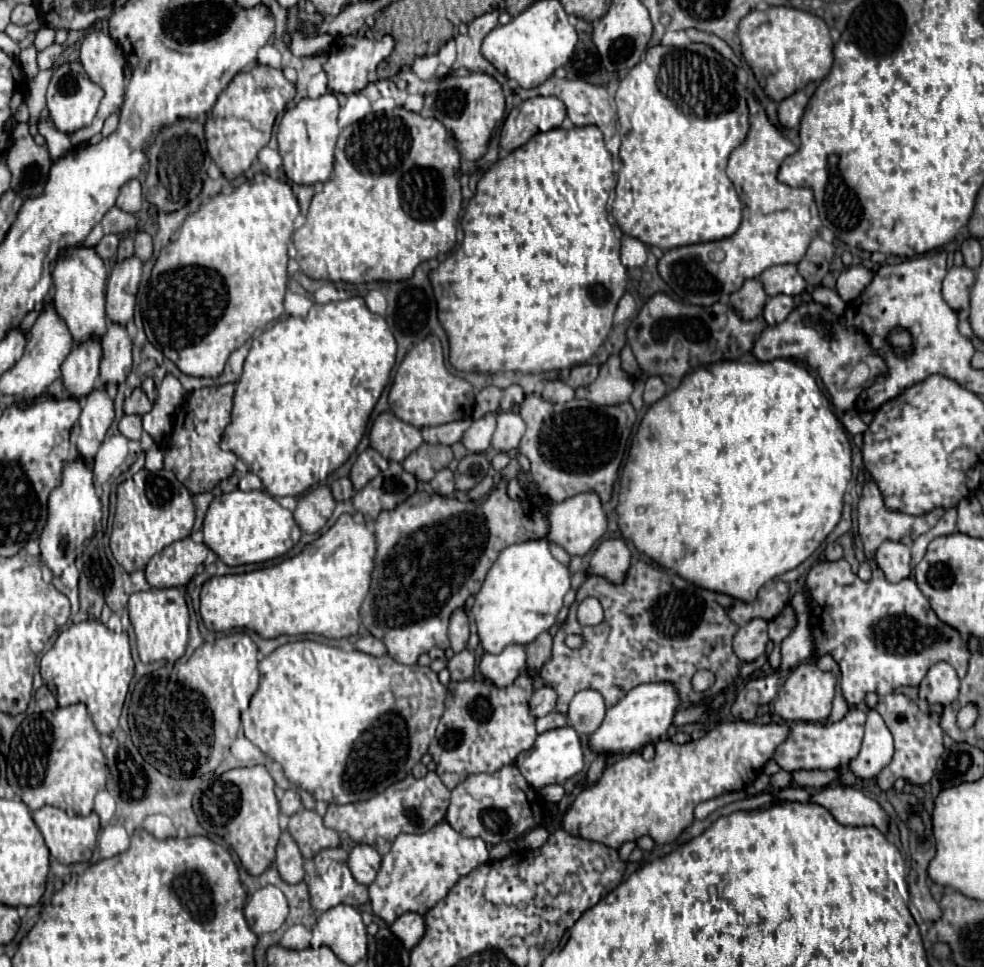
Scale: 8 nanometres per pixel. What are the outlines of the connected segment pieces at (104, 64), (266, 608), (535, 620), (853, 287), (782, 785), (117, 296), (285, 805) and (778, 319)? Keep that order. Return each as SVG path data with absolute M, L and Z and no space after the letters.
M92 31L92 33L86 35L86 39L82 41L82 47L80 47L80 63L84 65L86 73L90 75L90 79L92 79L94 83L98 83L98 85L104 87L104 93L106 93L106 95L104 95L104 99L102 99L102 103L100 103L98 115L94 117L94 123L92 123L90 127L82 127L82 129L78 129L78 131L74 131L74 133L70 135L70 143L72 143L74 147L86 143L92 135L96 135L96 133L102 131L104 119L106 119L114 109L118 109L118 107L122 105L122 101L124 101L124 85L126 85L126 81L124 81L124 65L126 65L126 59L124 59L124 55L122 55L120 45L118 45L108 33Z
M344 513L296 557L252 573L208 579L200 593L204 625L212 631L250 629L264 639L306 633L316 633L326 639L352 637L358 633L360 607L366 599L366 591L370 591L374 551L374 533Z
M546 539L524 541L502 549L470 609L476 619L484 651L500 653L512 643L532 643L542 631L548 631L556 623L556 617L564 605L564 595L568 591L570 569L550 555Z
M852 265L840 273L836 281L836 291L844 301L852 301L862 293L862 289L870 283L870 279L872 279L870 269L864 269L862 265Z
M778 771L776 775L770 777L770 787L776 789L776 791L786 789L786 787L790 787L790 785L792 785L792 783L790 783L790 773L788 773L788 771Z
M138 257L114 265L106 287L106 317L112 323L126 325L132 319L140 277L142 261Z
M288 789L280 801L280 811L284 815L294 815L298 809L300 809L302 801L300 801L300 795L294 791L294 789Z
M774 295L768 297L764 307L764 319L768 325L778 325L786 319L786 315L794 309L794 299L788 295Z

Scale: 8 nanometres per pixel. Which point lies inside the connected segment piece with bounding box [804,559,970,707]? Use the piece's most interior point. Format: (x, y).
(884, 635)

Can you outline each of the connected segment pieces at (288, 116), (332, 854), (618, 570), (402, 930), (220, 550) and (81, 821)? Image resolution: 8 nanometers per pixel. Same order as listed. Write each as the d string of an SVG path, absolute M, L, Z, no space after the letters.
M332 93L318 99L302 99L296 107L288 109L282 117L278 129L278 151L284 159L284 173L290 183L296 185L316 185L326 183L332 175L334 147L340 135L338 119L338 101Z
M338 847L338 849L324 849L314 859L308 859L304 863L304 869L306 869L306 879L304 881L308 883L308 889L310 889L310 903L318 913L328 911L328 909L336 907L340 903L348 903L356 909L362 909L370 901L368 887L358 883L352 877L346 859L348 859L348 853L342 847Z
M606 539L594 551L588 575L602 575L602 579L610 579L610 583L622 583L628 569L630 549L626 547L624 539Z
M418 913L400 915L390 925L390 931L394 931L394 935L398 935L398 939L402 939L402 945L406 949L414 949L424 935L424 917Z
M242 491L216 495L208 507L204 519L204 543L230 567L246 563L264 563L282 557L300 541L300 529L292 517L292 511L284 509L266 491Z
M46 805L46 807L38 809L38 811L34 811L32 817L34 817L34 823L36 823L36 827L40 829L40 833L44 837L44 843L46 843L50 855L58 863L72 865L72 863L78 863L78 861L90 861L92 851L96 847L98 829L100 829L96 813L90 813L88 817L80 817L80 815L72 815L70 817L66 811Z

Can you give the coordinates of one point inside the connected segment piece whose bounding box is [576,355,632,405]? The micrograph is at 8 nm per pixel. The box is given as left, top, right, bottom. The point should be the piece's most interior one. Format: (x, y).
(613, 386)

